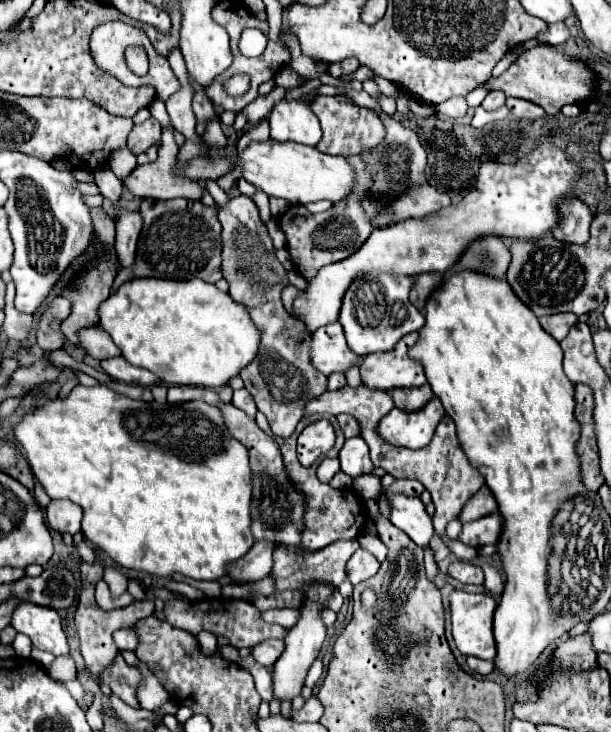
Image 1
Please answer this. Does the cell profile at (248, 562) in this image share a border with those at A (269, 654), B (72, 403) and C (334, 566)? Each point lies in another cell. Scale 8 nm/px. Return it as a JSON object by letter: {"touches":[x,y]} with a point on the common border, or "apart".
{"A":"apart","B":{"touches":[239,558]},"C":{"touches":[272,560]}}

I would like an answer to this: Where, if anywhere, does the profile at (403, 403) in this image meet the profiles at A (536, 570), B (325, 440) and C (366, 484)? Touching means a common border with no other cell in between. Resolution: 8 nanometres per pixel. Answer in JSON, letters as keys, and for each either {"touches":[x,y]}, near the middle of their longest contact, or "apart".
{"A":{"touches":[430,387]},"B":"apart","C":"apart"}

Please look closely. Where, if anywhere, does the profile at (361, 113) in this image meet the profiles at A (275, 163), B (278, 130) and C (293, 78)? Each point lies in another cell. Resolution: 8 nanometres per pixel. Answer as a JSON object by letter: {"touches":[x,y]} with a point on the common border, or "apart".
{"A":{"touches":[331,154]},"B":{"touches":[318,122]},"C":"apart"}

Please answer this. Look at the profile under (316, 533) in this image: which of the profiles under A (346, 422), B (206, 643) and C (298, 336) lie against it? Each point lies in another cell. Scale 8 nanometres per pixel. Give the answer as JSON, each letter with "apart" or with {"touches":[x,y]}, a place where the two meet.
{"A":{"touches":[340,427]},"B":"apart","C":{"touches":[292,433]}}

